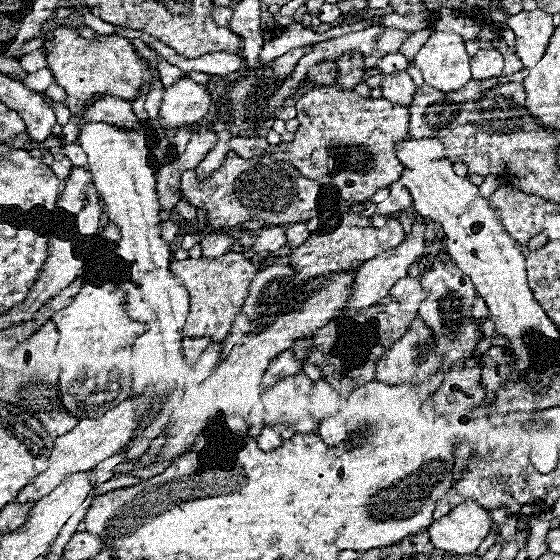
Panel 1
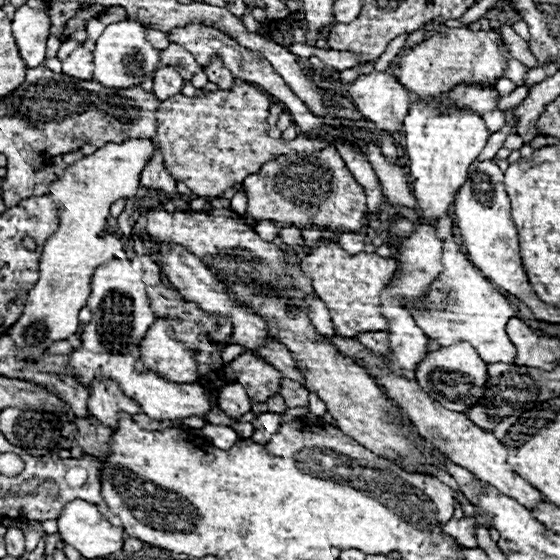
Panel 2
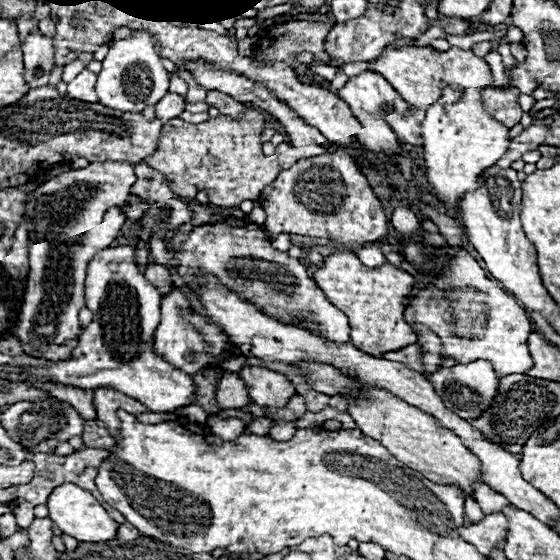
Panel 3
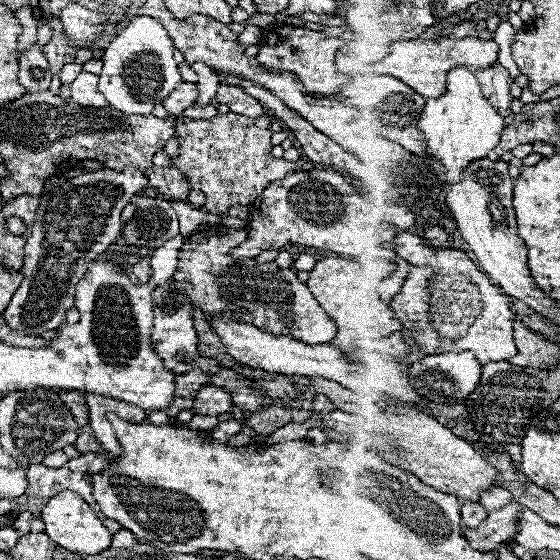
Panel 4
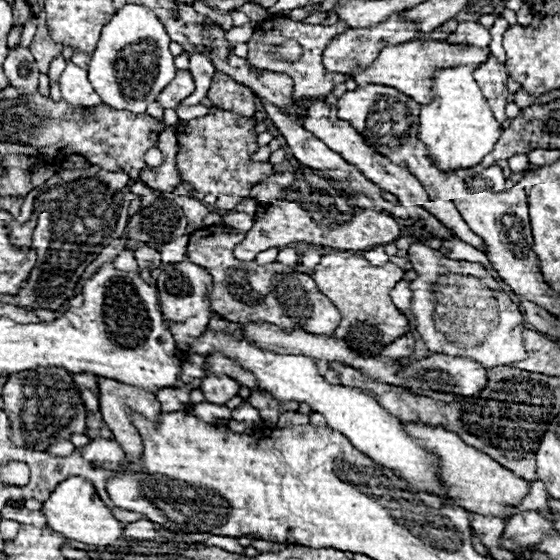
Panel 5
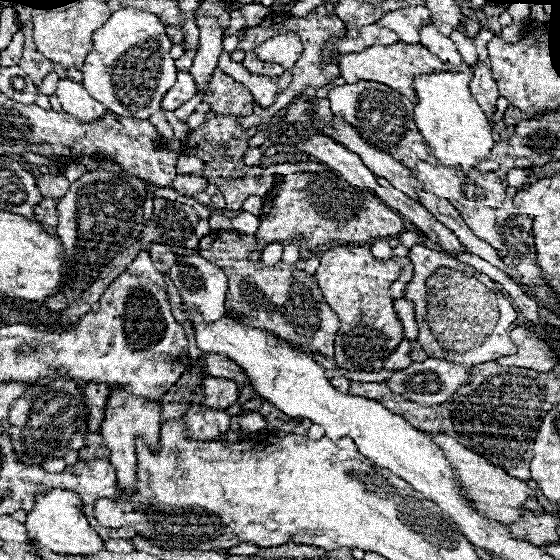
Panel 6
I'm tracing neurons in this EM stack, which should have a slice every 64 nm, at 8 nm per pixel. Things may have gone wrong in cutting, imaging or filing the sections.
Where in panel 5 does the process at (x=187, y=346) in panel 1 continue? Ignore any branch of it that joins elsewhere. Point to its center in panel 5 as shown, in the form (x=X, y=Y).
(x=399, y=349)

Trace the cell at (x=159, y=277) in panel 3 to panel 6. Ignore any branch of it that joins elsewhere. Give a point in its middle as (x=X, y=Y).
(x=162, y=256)

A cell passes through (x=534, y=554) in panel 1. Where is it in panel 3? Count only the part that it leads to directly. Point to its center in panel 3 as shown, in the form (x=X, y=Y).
(x=7, y=523)

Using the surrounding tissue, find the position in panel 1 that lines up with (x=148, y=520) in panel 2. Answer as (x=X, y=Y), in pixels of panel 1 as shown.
(x=406, y=515)

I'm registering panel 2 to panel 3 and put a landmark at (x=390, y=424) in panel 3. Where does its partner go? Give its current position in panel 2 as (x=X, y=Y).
(x=369, y=418)

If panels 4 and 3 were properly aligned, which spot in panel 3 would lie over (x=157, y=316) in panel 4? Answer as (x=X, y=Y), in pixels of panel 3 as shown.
(x=166, y=312)

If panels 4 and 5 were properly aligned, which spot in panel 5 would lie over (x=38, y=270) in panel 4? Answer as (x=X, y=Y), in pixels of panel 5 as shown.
(x=45, y=259)

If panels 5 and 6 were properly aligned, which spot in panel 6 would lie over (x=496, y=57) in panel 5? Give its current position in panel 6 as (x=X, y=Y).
(x=485, y=71)

